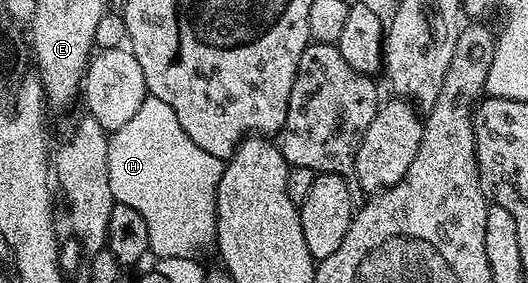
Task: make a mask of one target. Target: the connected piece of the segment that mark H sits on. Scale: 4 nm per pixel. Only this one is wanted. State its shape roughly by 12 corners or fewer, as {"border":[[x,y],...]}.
{"border":[[152,96],[109,136],[155,257],[215,242],[223,160]]}

